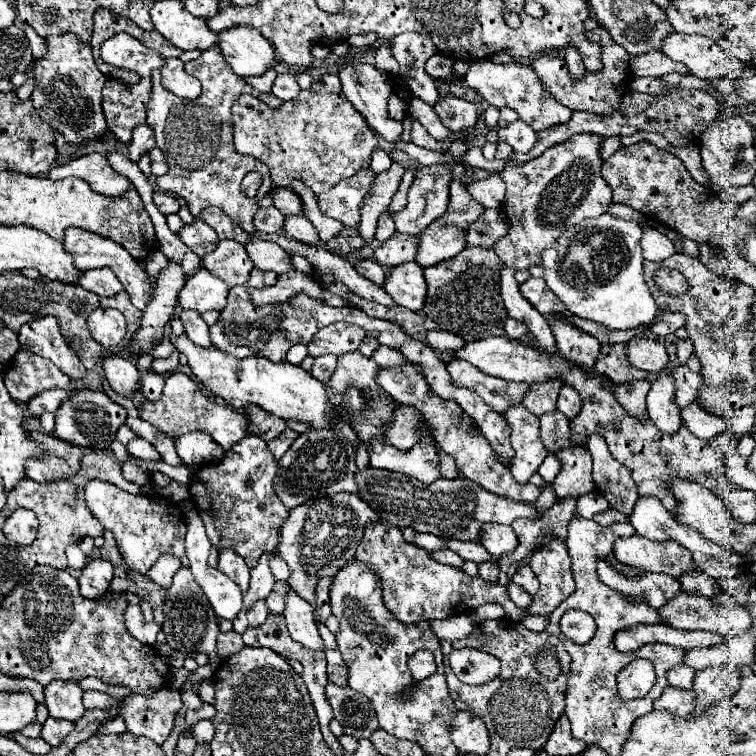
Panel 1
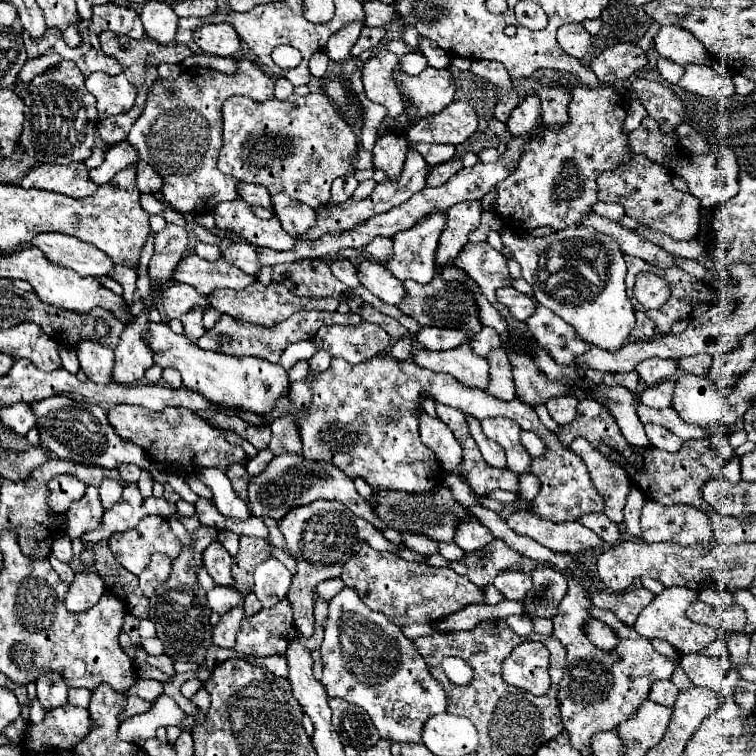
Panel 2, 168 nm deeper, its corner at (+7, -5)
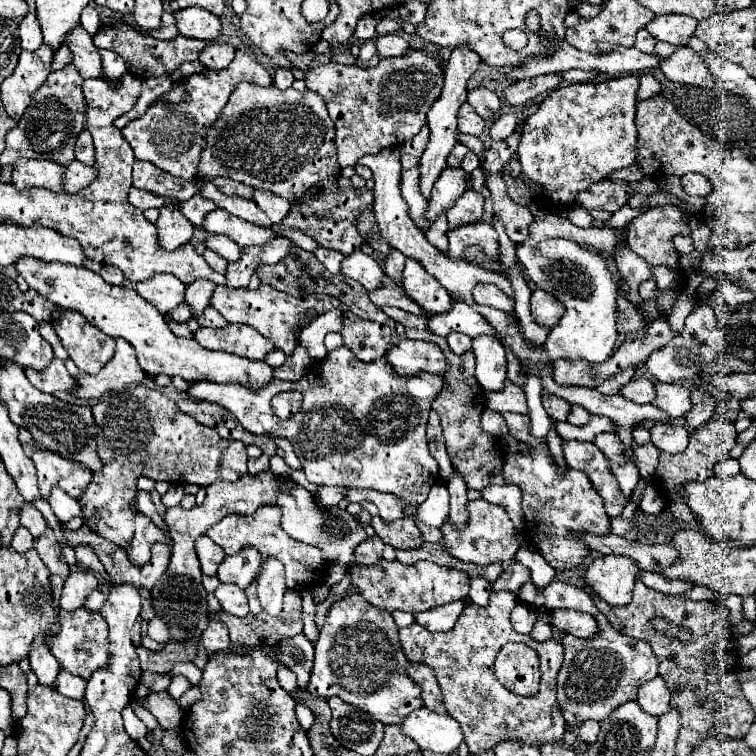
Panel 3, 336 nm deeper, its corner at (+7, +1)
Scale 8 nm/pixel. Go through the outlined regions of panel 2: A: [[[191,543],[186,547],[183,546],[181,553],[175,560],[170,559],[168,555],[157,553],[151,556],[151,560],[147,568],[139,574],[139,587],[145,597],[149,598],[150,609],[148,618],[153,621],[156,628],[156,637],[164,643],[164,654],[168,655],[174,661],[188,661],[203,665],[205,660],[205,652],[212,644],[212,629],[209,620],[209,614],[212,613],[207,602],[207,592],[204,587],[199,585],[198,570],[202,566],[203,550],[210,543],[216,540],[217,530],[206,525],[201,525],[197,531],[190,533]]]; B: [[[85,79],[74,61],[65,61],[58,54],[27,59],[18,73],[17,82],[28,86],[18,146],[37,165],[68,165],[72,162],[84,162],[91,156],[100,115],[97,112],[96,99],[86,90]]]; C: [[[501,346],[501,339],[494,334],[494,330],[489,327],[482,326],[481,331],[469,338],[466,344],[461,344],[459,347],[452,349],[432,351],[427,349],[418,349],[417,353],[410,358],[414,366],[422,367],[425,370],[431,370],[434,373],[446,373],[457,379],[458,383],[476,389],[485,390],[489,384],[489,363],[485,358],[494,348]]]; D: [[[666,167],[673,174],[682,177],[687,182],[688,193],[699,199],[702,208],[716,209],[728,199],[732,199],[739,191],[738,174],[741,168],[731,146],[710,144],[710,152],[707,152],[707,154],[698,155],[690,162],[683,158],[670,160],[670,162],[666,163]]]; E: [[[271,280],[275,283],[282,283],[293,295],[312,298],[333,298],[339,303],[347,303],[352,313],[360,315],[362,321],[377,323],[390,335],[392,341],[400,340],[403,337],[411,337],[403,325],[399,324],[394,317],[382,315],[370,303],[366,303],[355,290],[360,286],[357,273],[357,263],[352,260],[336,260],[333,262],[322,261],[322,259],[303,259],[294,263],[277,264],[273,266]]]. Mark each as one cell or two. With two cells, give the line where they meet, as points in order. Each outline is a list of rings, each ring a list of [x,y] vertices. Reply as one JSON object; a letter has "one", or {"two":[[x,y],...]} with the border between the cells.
{"A":{"two":[[172,560],[168,577],[147,597]]},"B":{"two":[[64,60],[38,74],[26,84]]},"C":{"two":[[465,344],[474,354],[484,357]]},"D":"one","E":{"two":[[328,262],[330,272],[354,291]]}}

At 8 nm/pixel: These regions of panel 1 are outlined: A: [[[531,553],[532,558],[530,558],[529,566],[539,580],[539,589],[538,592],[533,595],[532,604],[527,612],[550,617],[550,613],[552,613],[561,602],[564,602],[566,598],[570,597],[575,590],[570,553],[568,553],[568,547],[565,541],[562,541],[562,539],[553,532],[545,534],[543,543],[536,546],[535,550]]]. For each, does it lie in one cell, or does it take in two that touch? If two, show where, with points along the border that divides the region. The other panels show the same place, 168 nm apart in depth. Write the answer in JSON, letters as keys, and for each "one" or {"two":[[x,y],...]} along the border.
{"A":"one"}

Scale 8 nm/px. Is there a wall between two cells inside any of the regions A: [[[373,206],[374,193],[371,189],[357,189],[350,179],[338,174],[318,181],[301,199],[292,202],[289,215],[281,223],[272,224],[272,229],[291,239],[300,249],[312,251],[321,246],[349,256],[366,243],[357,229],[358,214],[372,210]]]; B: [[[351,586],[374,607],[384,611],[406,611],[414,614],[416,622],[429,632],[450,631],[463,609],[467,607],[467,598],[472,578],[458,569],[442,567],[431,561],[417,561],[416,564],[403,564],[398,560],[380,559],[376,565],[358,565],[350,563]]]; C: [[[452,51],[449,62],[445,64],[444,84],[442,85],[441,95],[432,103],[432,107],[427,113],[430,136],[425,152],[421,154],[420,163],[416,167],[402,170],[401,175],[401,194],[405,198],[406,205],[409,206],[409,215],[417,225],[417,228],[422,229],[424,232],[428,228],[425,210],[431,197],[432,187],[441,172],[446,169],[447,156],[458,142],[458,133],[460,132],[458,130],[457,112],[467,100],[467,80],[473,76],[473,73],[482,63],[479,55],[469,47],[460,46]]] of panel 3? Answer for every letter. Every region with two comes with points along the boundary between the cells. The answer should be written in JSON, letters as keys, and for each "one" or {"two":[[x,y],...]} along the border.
{"A":{"two":[[282,234],[288,229],[298,229],[307,234],[318,245]]},"B":{"two":[[465,601],[463,599],[454,600],[414,614]]},"C":{"two":[[419,164],[419,189],[428,199]]}}

